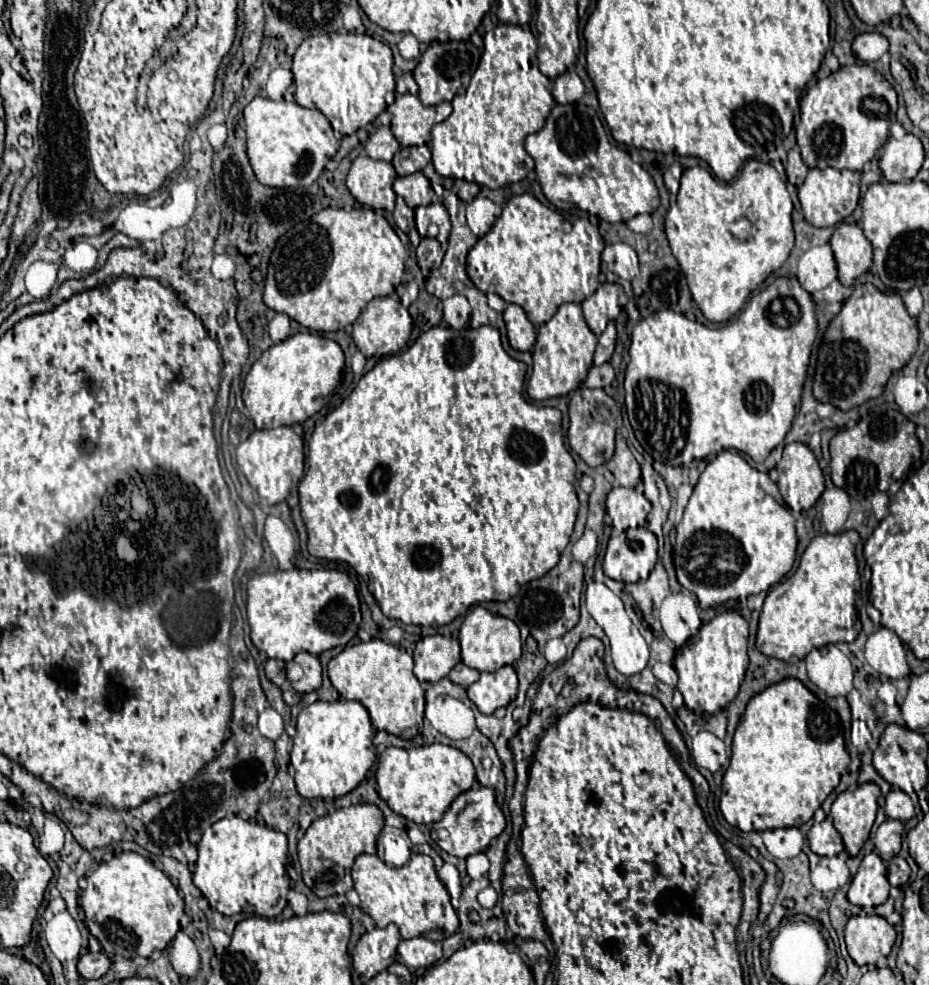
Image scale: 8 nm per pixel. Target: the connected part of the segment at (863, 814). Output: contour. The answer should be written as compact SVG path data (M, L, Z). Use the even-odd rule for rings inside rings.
M874 782L858 786L854 792L846 790L838 794L832 804L830 818L834 828L844 840L844 848L850 856L856 856L862 844L870 836L870 828L878 810L880 788Z

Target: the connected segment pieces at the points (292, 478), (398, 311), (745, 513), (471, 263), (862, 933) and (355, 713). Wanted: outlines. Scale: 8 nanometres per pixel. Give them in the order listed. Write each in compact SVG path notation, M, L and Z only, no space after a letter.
M288 426L274 430L254 430L250 438L236 448L236 462L248 484L258 492L258 496L272 504L286 500L290 488L300 482L304 474L304 442Z
M384 296L384 298L374 298L366 304L366 308L362 310L360 318L352 324L352 338L356 348L366 356L392 356L396 352L400 352L410 336L412 330L412 318L408 314L408 310L400 304L400 300L394 296Z
M720 452L700 474L694 494L676 526L674 568L678 582L708 610L728 600L748 598L778 584L796 558L794 516L768 474L748 466L738 454Z
M530 194L512 196L504 206L500 218L492 226L492 230L482 236L476 246L468 252L466 272L474 286L482 292L494 292L502 296L508 304L518 304L524 308L528 320L536 326L548 322L556 310L566 302L582 302L594 294L598 288L598 274L600 274L600 254L604 242L598 234L598 228L592 226L586 218L578 222L566 220L556 210L544 206Z
M852 916L844 928L844 938L850 958L858 966L866 966L890 954L896 930L880 916Z
M356 700L314 702L306 706L296 720L294 748L290 752L296 772L296 790L304 798L340 798L352 792L370 770L376 748L372 744L376 730L370 724L366 708Z

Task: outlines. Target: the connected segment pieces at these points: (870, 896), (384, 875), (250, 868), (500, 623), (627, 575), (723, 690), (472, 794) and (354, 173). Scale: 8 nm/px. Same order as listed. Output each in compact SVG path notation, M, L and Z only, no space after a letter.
M874 852L866 854L858 866L856 876L852 878L848 900L856 906L862 906L864 910L870 910L886 902L888 890L890 882L886 878L886 866L882 858Z
M360 854L352 866L354 890L360 896L360 908L370 914L378 928L394 922L402 938L428 938L442 942L458 930L458 916L450 904L450 894L438 880L434 862L426 854L412 854L408 864L394 868L386 866L376 854Z
M228 816L204 830L198 844L194 884L210 902L210 908L224 916L240 914L248 906L250 914L276 918L282 914L286 906L286 894L290 890L286 854L288 840L284 834L274 832L256 820Z
M476 606L466 614L460 628L458 642L462 648L462 662L468 668L474 668L478 672L496 672L502 666L512 666L522 656L522 642L520 642L518 626L508 618L490 614L482 606Z
M634 528L614 534L608 540L602 568L618 582L638 582L656 564L656 536L648 528Z
M736 612L718 614L714 620L702 624L700 632L690 638L674 660L678 672L678 690L684 696L684 704L690 710L700 708L706 714L714 714L728 706L739 692L740 682L748 664L749 624Z
M472 786L468 792L462 792L448 808L446 816L434 824L432 828L432 840L446 850L448 854L466 858L470 854L478 854L482 850L486 850L490 846L490 842L500 836L500 832L504 830L506 820L504 814L500 810L500 806L496 804L494 798L494 790L492 788L482 788L482 786Z
M358 156L348 172L346 186L350 194L364 206L374 210L394 210L396 194L392 182L396 172L390 162L372 160L368 156Z

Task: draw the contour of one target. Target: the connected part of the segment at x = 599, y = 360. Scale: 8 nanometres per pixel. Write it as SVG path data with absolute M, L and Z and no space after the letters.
M610 322L602 332L602 336L598 338L598 346L594 352L594 366L602 366L612 358L614 344L616 344L616 328L614 328L614 322Z

